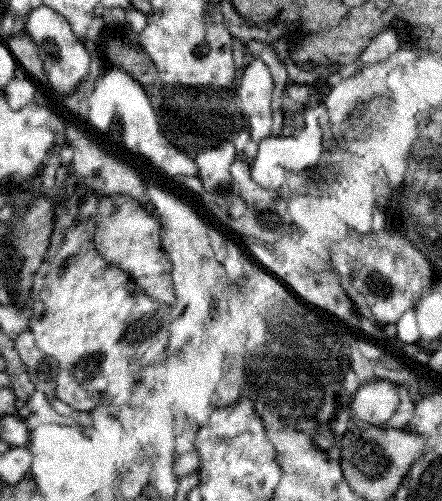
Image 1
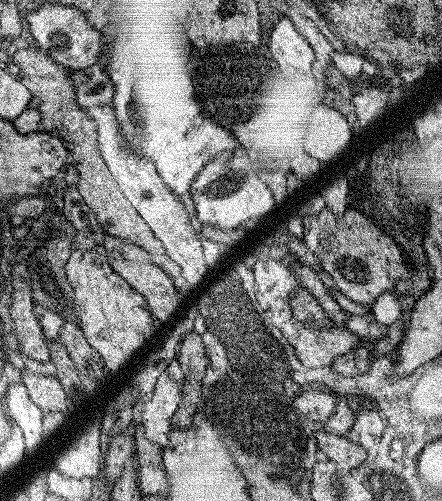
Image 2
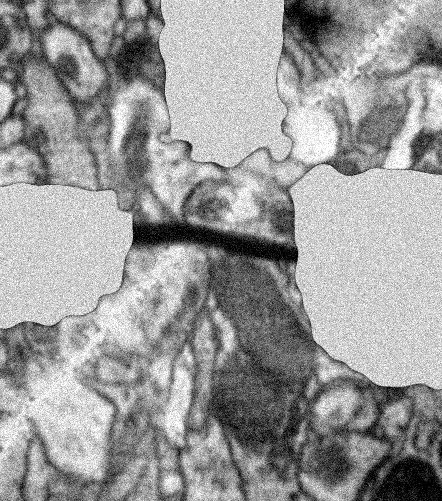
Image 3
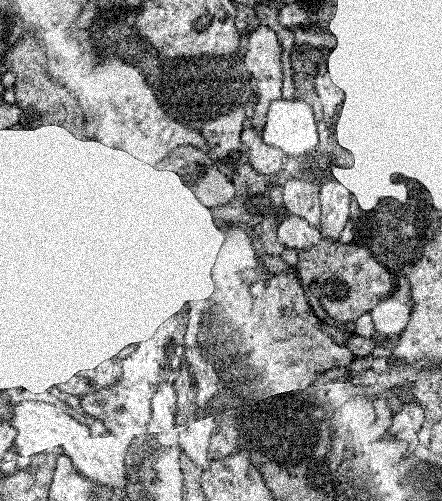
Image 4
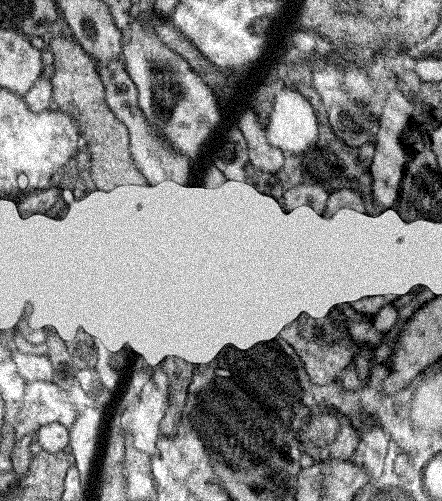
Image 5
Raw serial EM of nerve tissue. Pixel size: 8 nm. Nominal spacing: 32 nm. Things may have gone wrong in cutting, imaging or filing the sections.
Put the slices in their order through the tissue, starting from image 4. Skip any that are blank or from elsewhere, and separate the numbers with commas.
4, 1, 3, 2, 5

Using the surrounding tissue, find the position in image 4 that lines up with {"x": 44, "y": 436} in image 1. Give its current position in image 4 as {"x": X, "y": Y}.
{"x": 30, "y": 412}

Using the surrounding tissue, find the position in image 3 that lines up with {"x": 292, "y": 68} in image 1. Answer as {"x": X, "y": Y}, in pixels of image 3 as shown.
{"x": 319, "y": 58}

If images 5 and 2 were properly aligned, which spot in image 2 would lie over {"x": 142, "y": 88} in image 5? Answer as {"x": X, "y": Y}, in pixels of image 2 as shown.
{"x": 122, "y": 85}

